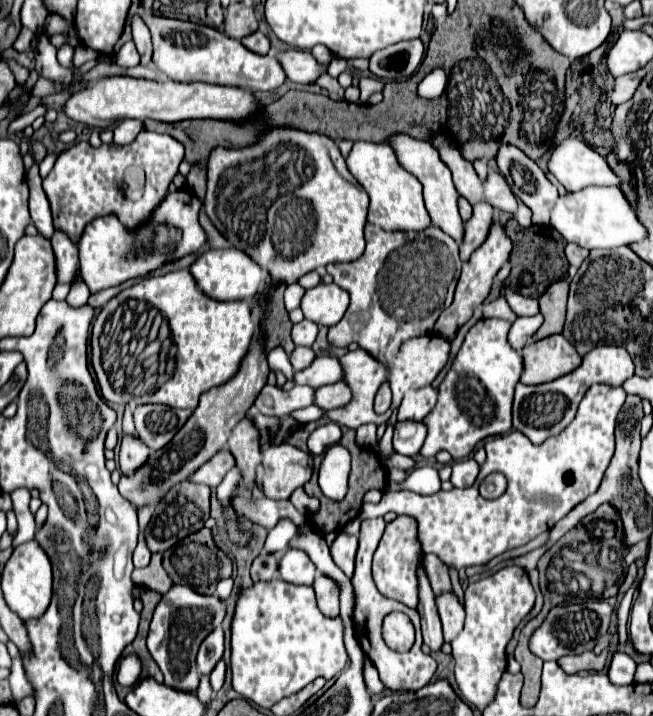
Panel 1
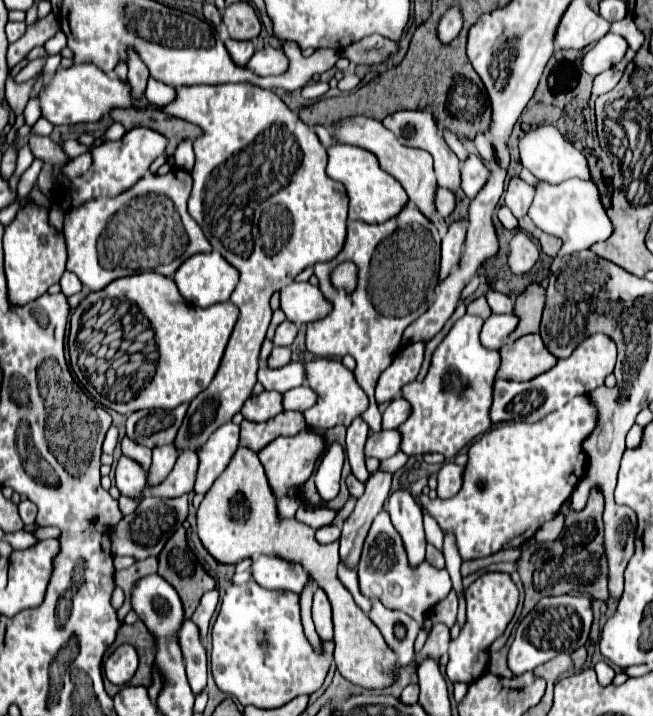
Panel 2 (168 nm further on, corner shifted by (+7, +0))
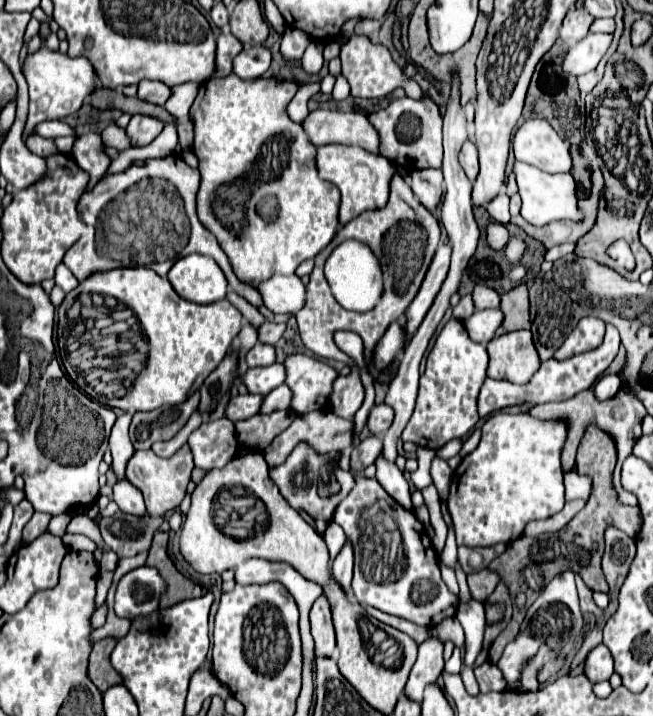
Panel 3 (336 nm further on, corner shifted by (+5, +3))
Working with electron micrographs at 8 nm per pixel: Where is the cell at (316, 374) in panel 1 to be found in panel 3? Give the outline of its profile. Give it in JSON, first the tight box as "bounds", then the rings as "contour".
{"bounds":[243,363,285,393],"contour":[[[273,363],[269,367],[255,367],[243,375],[243,381],[249,393],[271,393],[277,385],[285,383],[285,367],[281,363]]]}

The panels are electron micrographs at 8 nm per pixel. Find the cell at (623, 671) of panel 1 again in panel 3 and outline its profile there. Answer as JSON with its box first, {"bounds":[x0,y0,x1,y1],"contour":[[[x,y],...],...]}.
{"bounds":[585,645,613,683],"contour":[[[597,645],[585,659],[585,675],[593,681],[593,683],[599,683],[599,681],[605,681],[613,675],[613,659],[611,659],[611,653],[605,645]]]}

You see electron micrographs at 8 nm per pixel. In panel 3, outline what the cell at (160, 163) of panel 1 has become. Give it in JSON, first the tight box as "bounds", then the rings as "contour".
{"bounds":[125,115,163,147],"contour":[[[133,115],[133,119],[129,121],[125,131],[127,131],[127,137],[133,147],[145,147],[163,131],[163,123],[153,117]]]}

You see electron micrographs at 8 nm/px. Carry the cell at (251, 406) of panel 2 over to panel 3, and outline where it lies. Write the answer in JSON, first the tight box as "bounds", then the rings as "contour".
{"bounds":[227,393,263,421],"contour":[[[251,393],[237,395],[227,405],[227,417],[231,421],[249,419],[261,411],[261,401],[263,401],[263,395],[251,395]]]}

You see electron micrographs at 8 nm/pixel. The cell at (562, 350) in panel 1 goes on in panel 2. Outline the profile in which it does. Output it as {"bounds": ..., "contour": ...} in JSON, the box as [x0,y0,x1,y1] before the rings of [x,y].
{"bounds":[497,334,555,382],"contour":[[[539,334],[521,336],[515,342],[505,344],[501,350],[501,366],[497,378],[527,382],[549,368],[555,366],[555,356],[551,356]]]}

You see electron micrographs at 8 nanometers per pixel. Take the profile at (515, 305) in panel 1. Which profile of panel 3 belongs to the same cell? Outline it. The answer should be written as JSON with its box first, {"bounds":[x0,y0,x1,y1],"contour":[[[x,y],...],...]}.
{"bounds":[473,287,501,309],"contour":[[[475,287],[473,289],[473,301],[477,309],[489,309],[489,307],[499,307],[501,305],[501,297],[499,293],[495,293],[491,287]]]}

